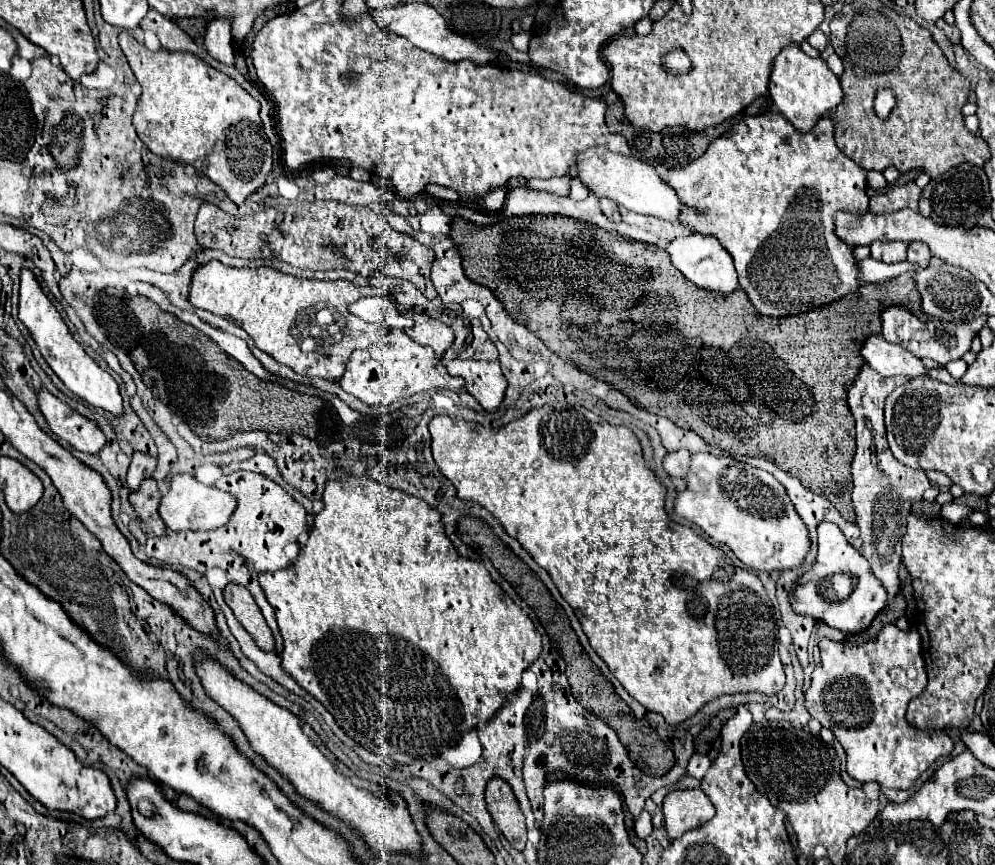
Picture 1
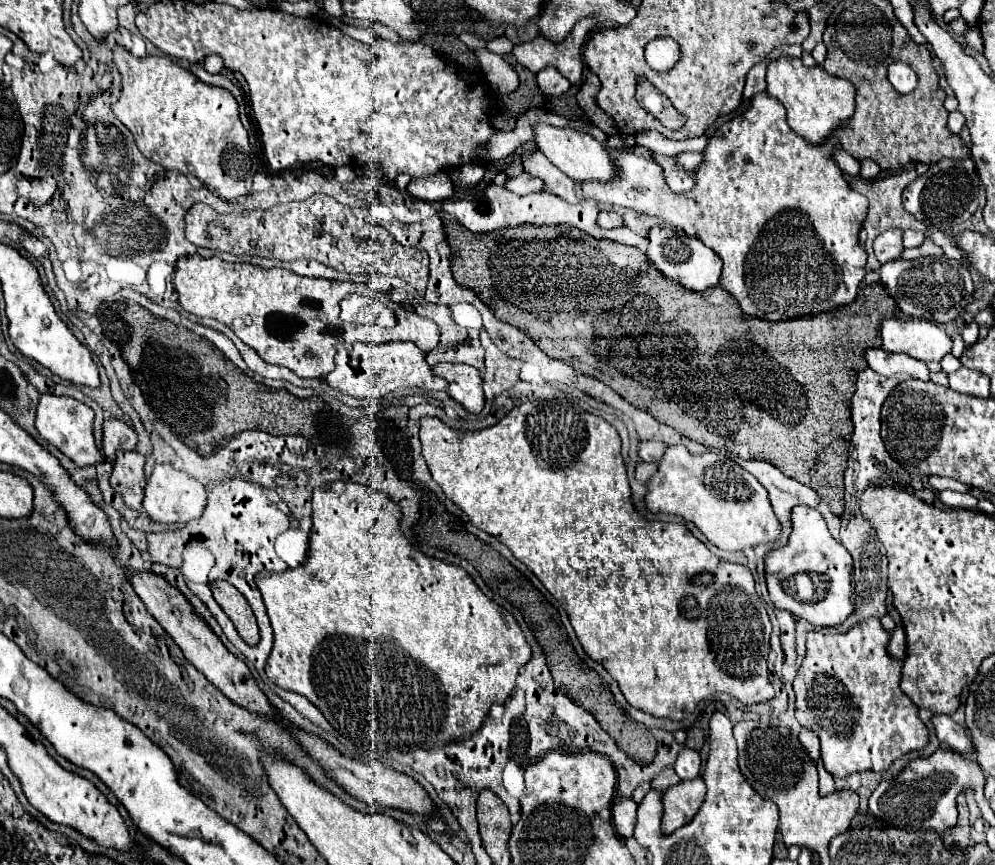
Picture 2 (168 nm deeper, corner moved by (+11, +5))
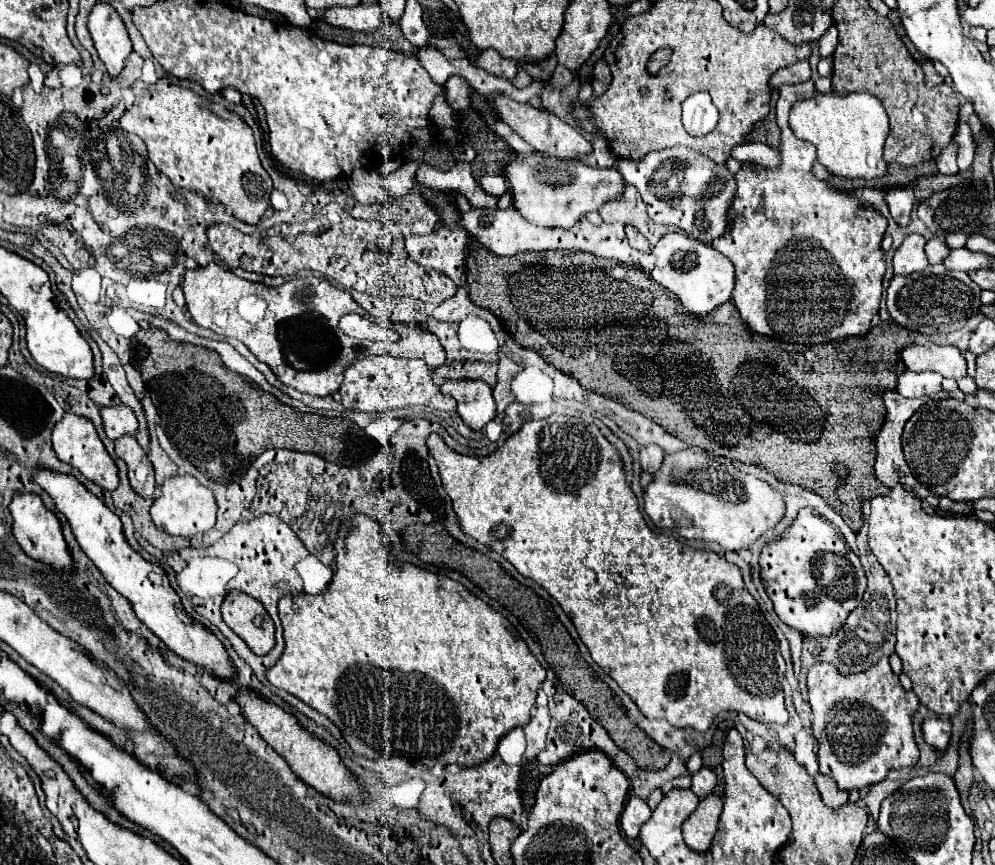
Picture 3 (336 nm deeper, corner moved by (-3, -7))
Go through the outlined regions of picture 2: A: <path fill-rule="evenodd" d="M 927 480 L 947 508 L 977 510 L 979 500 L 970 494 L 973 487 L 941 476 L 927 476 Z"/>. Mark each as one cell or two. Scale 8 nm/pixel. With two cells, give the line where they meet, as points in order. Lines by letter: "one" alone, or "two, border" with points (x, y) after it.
A: two, border (938, 493), (941, 490), (949, 489), (969, 494)

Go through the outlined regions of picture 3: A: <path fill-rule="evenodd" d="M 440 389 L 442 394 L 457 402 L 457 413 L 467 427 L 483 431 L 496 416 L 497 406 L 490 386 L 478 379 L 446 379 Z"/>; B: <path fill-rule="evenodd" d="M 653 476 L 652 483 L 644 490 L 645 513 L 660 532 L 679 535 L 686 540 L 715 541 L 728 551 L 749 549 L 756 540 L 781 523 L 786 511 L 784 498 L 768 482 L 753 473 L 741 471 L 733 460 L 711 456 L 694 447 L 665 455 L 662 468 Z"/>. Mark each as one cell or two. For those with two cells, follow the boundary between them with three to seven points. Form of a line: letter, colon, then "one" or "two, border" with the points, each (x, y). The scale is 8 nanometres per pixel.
A: one
B: one

